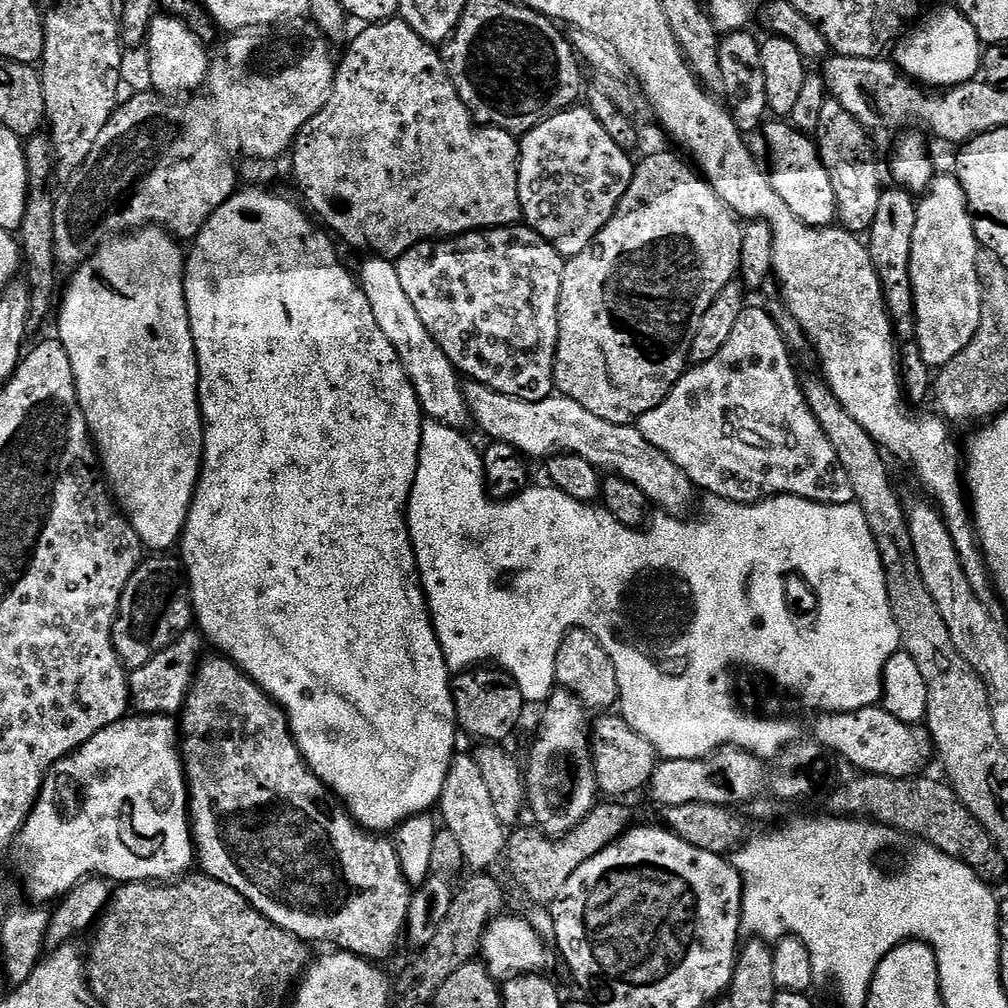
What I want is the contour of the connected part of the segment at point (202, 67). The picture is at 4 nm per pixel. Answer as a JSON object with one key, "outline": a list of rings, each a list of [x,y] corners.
{"outline":[[[167,14],[153,16],[152,25],[148,28],[146,37],[148,76],[152,79],[153,84],[151,87],[160,94],[169,94],[168,92],[195,93],[205,83],[208,75],[210,55],[208,56],[207,50],[204,49],[204,43],[205,41],[197,36],[181,17]]]}

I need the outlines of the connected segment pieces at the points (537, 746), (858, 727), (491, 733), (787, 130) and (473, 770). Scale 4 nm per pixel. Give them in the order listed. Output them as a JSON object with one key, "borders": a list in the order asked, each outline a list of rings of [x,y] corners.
{"borders":[[[[563,690],[553,691],[543,705],[542,711],[544,711],[544,717],[540,720],[536,741],[528,752],[528,764],[526,760],[526,767],[523,769],[526,808],[530,816],[532,812],[533,818],[536,819],[533,820],[535,827],[549,838],[559,838],[578,827],[598,803],[596,761],[592,759],[590,739],[590,716],[584,705],[578,702],[578,698],[574,698],[574,694]]],[[[883,706],[863,708],[857,712],[826,712],[817,717],[812,724],[811,739],[821,749],[837,752],[846,763],[853,764],[856,770],[869,776],[915,778],[925,771],[928,759],[933,759],[932,738],[927,727],[902,722]]],[[[477,666],[467,672],[457,672],[452,676],[452,697],[456,707],[456,722],[466,733],[476,737],[474,739],[487,743],[503,743],[510,737],[520,724],[520,715],[526,709],[526,702],[522,694],[512,682],[507,672],[495,666]]],[[[780,118],[769,119],[763,125],[763,136],[768,143],[768,152],[772,155],[772,185],[774,190],[778,190],[778,198],[782,198],[786,206],[790,206],[794,218],[806,222],[806,226],[811,228],[835,225],[837,218],[834,186],[830,183],[830,174],[826,174],[826,166],[822,166],[815,139],[807,132],[799,132],[792,123]]],[[[457,753],[447,772],[446,783],[442,788],[438,814],[443,827],[461,843],[463,858],[467,867],[473,871],[486,872],[507,849],[507,829],[503,828],[494,815],[494,804],[490,799],[490,790],[483,781],[482,770],[479,769],[473,755]]]]}

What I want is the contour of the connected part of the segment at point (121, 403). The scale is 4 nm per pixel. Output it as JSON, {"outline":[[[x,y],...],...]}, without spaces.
{"outline":[[[160,226],[137,228],[101,244],[85,264],[79,265],[71,273],[72,281],[65,292],[63,289],[62,299],[58,304],[60,321],[56,324],[57,330],[60,331],[60,345],[66,350],[70,366],[74,370],[78,402],[82,406],[82,414],[88,423],[88,432],[92,436],[92,443],[98,453],[98,463],[106,477],[111,495],[132,529],[138,534],[141,545],[145,549],[153,548],[156,551],[153,553],[156,554],[167,553],[164,552],[167,548],[175,549],[179,545],[180,535],[184,533],[184,523],[192,505],[192,496],[196,493],[196,482],[200,478],[200,462],[204,458],[204,421],[200,418],[200,371],[184,297],[186,252],[179,247],[183,248],[176,237]]]}

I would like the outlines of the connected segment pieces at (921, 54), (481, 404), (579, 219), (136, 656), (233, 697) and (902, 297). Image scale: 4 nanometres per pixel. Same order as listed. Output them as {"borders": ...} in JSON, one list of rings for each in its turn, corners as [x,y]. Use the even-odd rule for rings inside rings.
{"borders":[[[[955,6],[934,8],[895,41],[896,67],[909,80],[932,90],[953,88],[977,79],[982,68],[982,45],[978,34],[974,34],[974,26],[966,22],[966,14],[962,14]]],[[[468,382],[463,385],[465,404],[472,416],[472,424],[480,427],[492,442],[506,442],[525,457],[567,454],[580,456],[597,470],[621,476],[646,494],[661,513],[673,518],[683,517],[692,508],[692,479],[662,450],[650,446],[642,438],[639,427],[631,424],[611,424],[594,418],[590,410],[582,410],[578,402],[559,394],[538,402],[522,402],[513,396],[498,394],[490,386]]],[[[573,106],[554,114],[549,120],[543,120],[529,132],[519,137],[520,165],[518,170],[518,198],[522,220],[527,227],[535,230],[542,239],[556,247],[556,253],[562,257],[582,254],[586,246],[610,222],[622,194],[632,181],[634,160],[629,153],[619,148],[602,130],[602,122],[594,118],[592,109],[587,106]]],[[[168,558],[145,559],[134,570],[130,582],[122,590],[120,605],[116,608],[116,620],[112,624],[112,644],[116,648],[116,653],[120,663],[125,669],[131,670],[138,666],[146,666],[154,654],[166,650],[173,640],[183,636],[194,624],[194,613],[192,611],[192,594],[188,587],[186,573],[179,559],[164,560]]],[[[215,658],[216,660],[205,659],[203,663],[196,669],[196,674],[192,682],[192,688],[188,691],[188,697],[184,700],[184,707],[178,716],[178,732],[182,737],[182,765],[184,768],[184,775],[186,777],[187,795],[186,795],[186,807],[188,809],[188,818],[190,821],[190,827],[192,830],[192,842],[194,845],[194,856],[198,861],[199,871],[205,876],[211,876],[212,879],[222,882],[226,886],[230,886],[234,890],[238,890],[238,894],[242,894],[248,899],[249,904],[253,908],[257,908],[263,916],[270,922],[274,922],[282,930],[286,930],[290,934],[294,934],[299,940],[305,942],[313,942],[312,940],[321,940],[324,944],[332,944],[328,946],[335,946],[337,949],[350,952],[353,956],[363,956],[365,960],[369,962],[381,962],[396,948],[396,943],[402,940],[402,933],[405,931],[406,923],[408,921],[408,907],[412,901],[414,895],[413,889],[404,880],[402,874],[402,866],[398,862],[398,854],[396,853],[396,845],[387,835],[373,834],[360,827],[347,811],[335,799],[330,798],[330,793],[324,784],[309,770],[307,762],[304,761],[303,754],[298,750],[296,740],[292,737],[292,731],[288,728],[288,719],[283,711],[280,709],[280,705],[273,702],[269,696],[254,681],[252,681],[243,670],[237,668],[231,660],[227,658]]],[[[899,186],[885,187],[878,198],[878,211],[874,214],[874,222],[866,234],[868,253],[874,262],[874,270],[878,274],[880,288],[884,291],[884,305],[888,308],[888,317],[892,319],[893,333],[901,345],[902,351],[898,356],[900,369],[900,382],[904,395],[913,405],[920,404],[924,399],[929,399],[930,389],[934,384],[934,372],[922,358],[920,347],[913,341],[916,339],[916,311],[914,310],[914,294],[910,282],[910,246],[914,244],[914,222],[916,221],[917,201],[905,189]]]]}

